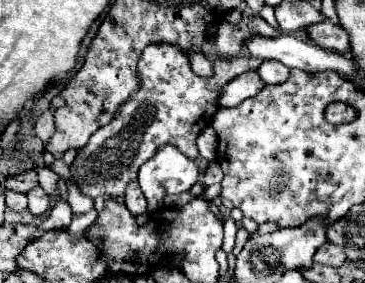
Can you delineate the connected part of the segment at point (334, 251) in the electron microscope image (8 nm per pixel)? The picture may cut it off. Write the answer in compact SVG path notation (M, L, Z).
M325 243L317 249L315 253L315 263L321 263L321 265L329 265L329 267L341 267L345 263L345 253L339 249L339 247L333 247L333 243Z

